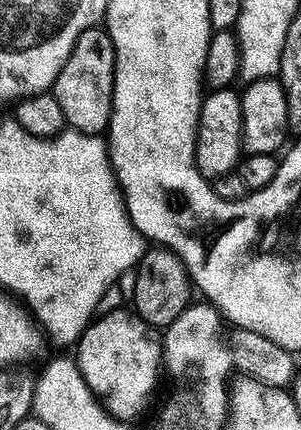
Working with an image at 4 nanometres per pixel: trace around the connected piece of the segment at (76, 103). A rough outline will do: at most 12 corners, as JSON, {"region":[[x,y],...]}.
{"region":[[89,26],[52,87],[67,127],[101,135],[114,106],[114,45]]}

